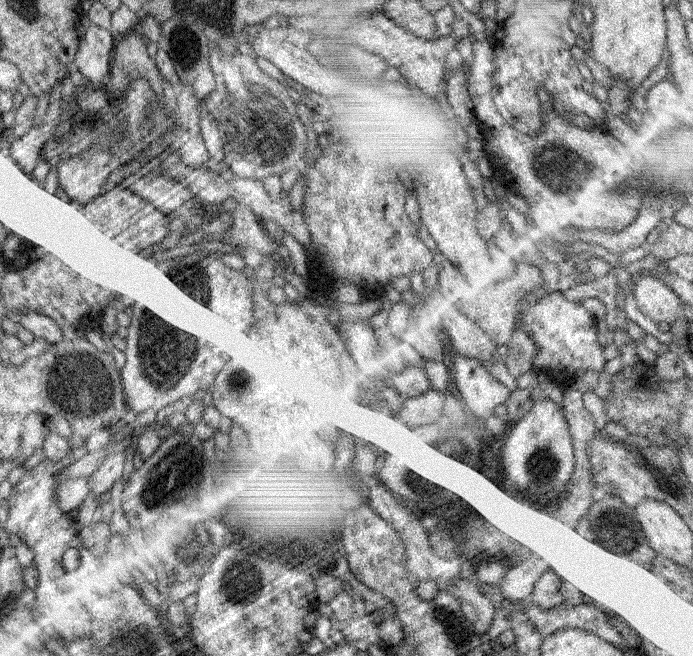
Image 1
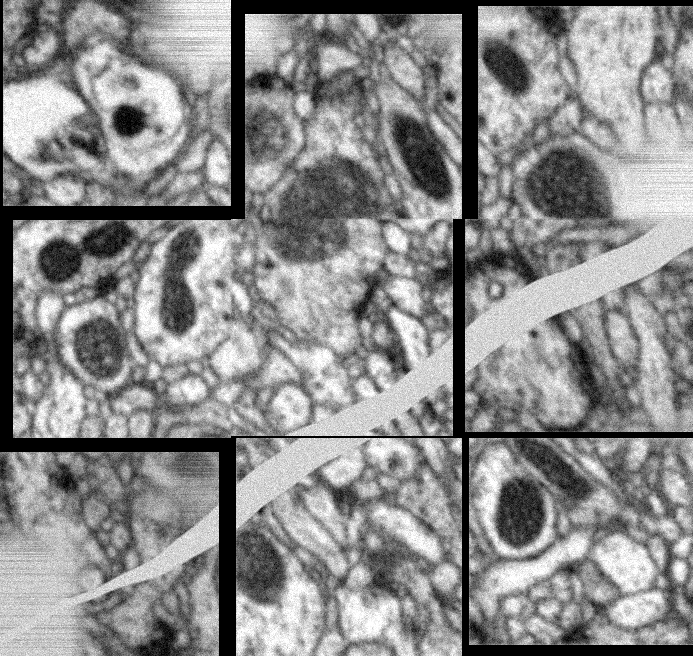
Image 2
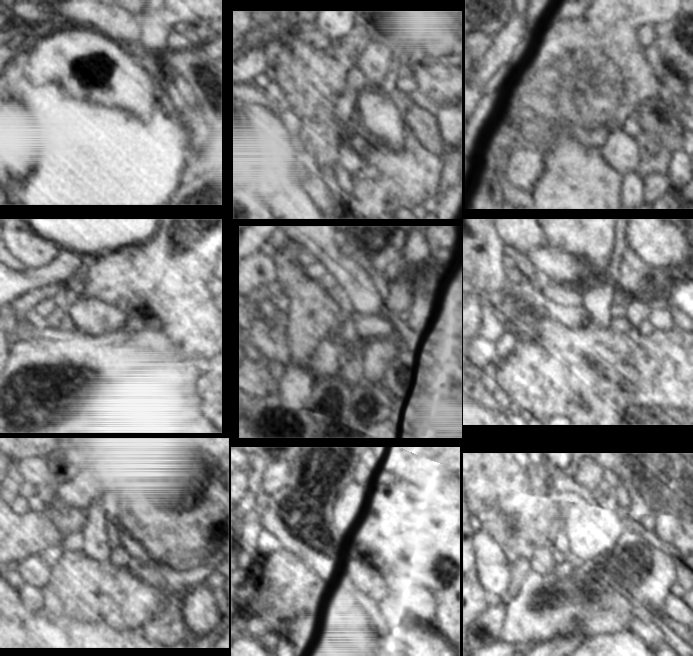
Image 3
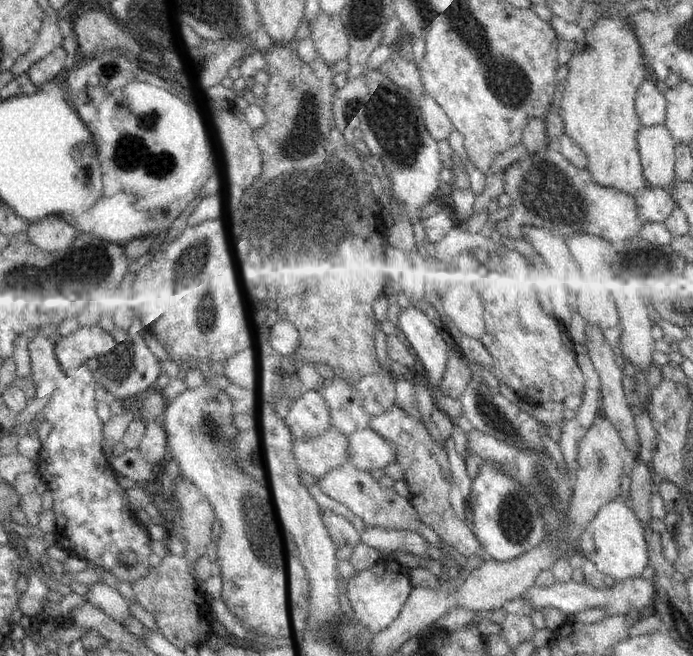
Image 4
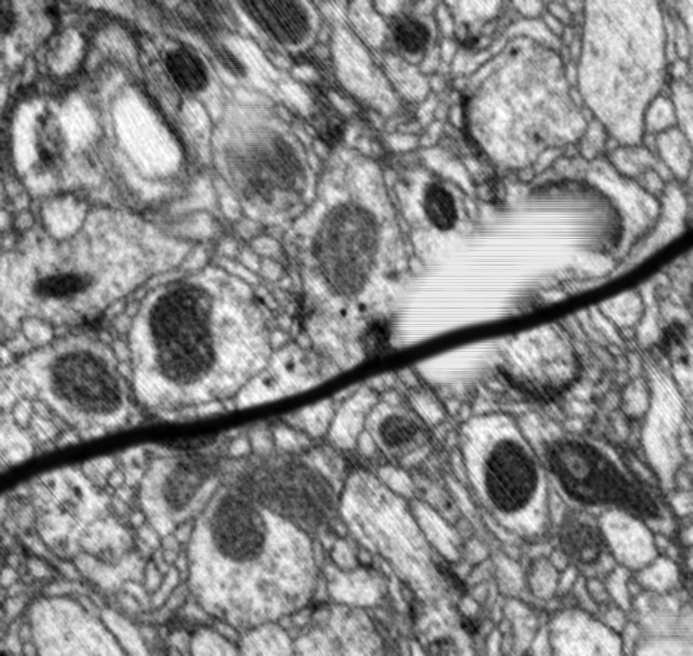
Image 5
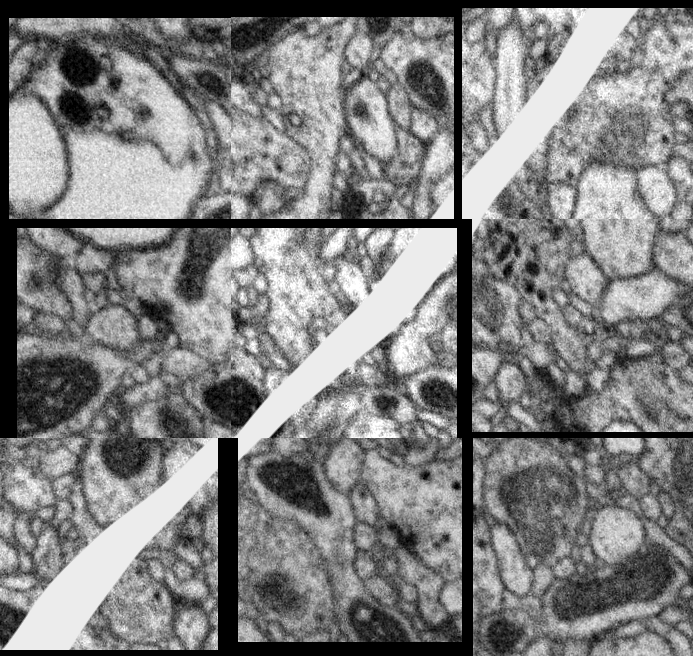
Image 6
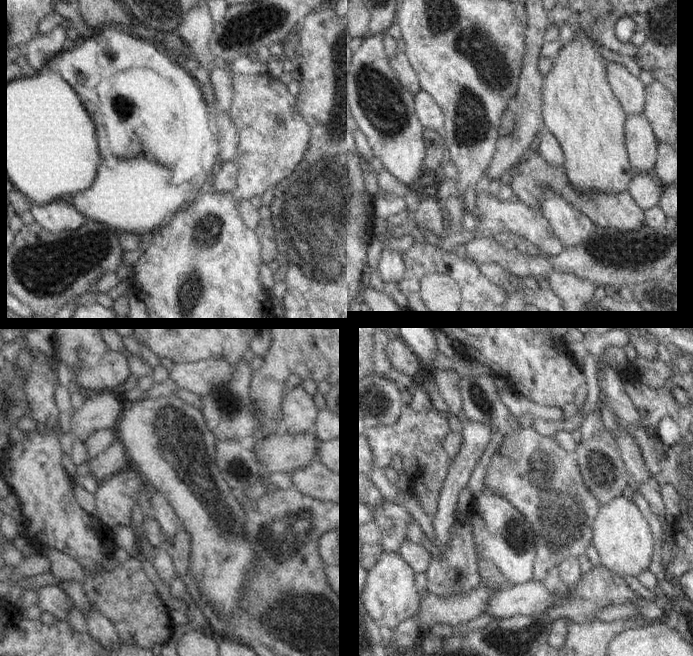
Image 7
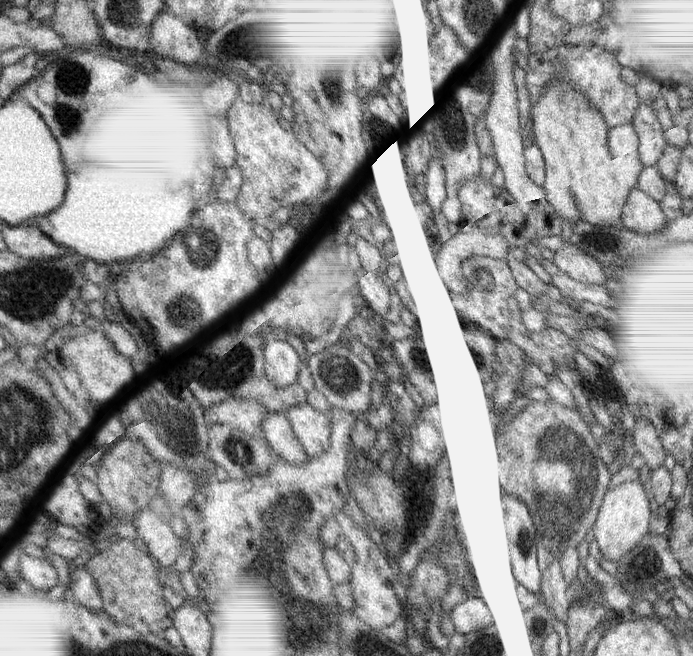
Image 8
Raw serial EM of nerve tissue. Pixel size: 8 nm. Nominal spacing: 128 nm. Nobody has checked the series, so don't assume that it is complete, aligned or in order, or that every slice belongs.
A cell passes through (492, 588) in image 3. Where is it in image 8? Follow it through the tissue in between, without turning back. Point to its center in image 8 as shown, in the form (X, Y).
(516, 548)

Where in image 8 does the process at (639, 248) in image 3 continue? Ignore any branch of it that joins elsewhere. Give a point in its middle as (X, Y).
(641, 215)

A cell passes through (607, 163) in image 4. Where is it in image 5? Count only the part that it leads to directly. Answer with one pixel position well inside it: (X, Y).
(621, 63)

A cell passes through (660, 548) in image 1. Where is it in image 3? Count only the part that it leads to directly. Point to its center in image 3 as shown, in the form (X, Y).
(591, 525)

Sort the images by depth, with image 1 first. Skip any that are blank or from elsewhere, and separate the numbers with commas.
1, 5, 2, 4, 7, 8, 6, 3

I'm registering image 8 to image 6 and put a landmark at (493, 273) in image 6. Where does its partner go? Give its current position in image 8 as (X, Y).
(476, 246)

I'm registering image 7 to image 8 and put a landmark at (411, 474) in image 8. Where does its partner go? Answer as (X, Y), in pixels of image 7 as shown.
(436, 482)

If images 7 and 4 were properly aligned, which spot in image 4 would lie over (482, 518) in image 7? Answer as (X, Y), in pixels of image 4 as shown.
(477, 515)

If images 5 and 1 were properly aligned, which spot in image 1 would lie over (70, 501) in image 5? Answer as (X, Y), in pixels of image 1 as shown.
(62, 572)

